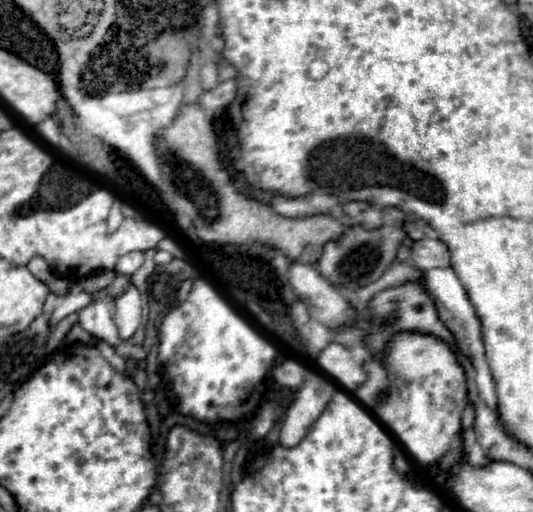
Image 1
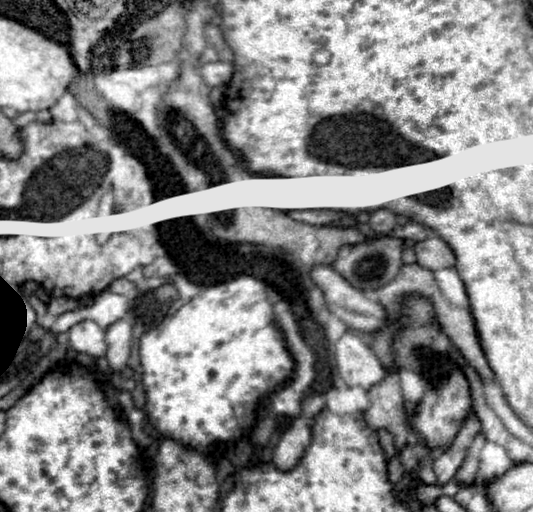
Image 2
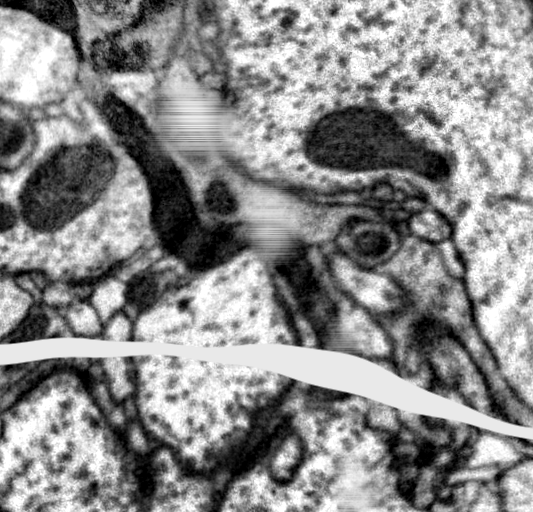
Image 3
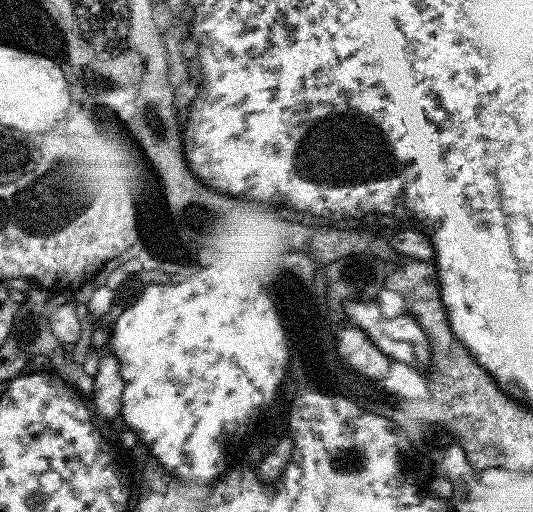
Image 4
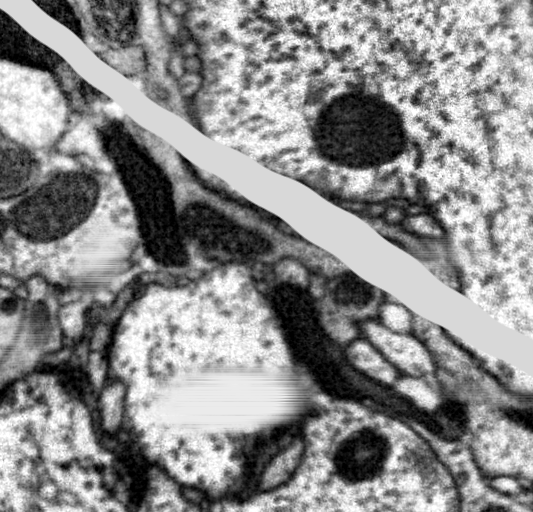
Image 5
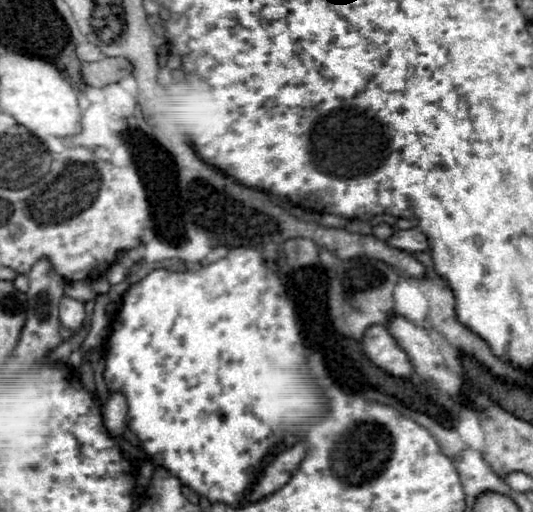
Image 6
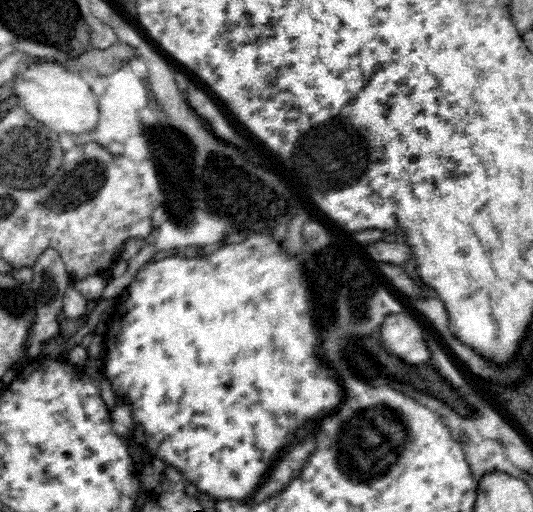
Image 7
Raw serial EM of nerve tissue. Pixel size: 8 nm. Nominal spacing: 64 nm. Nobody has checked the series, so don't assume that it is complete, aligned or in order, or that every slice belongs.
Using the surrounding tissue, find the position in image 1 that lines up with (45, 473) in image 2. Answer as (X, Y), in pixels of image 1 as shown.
(48, 459)

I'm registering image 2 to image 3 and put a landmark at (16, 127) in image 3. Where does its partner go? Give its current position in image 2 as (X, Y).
(13, 131)

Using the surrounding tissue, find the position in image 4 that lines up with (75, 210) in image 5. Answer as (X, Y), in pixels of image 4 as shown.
(77, 199)

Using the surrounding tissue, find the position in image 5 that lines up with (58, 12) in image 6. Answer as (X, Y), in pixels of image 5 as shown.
(65, 2)

